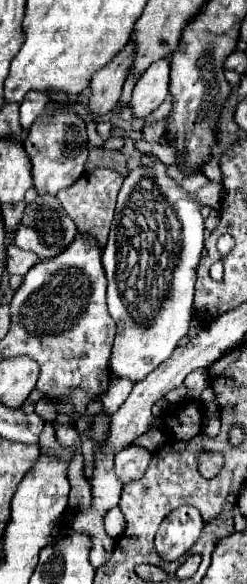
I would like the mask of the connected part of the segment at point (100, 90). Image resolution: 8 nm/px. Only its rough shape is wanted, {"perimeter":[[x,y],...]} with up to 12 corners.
{"perimeter":[[136,43],[92,75],[90,113],[110,113],[134,63]]}

